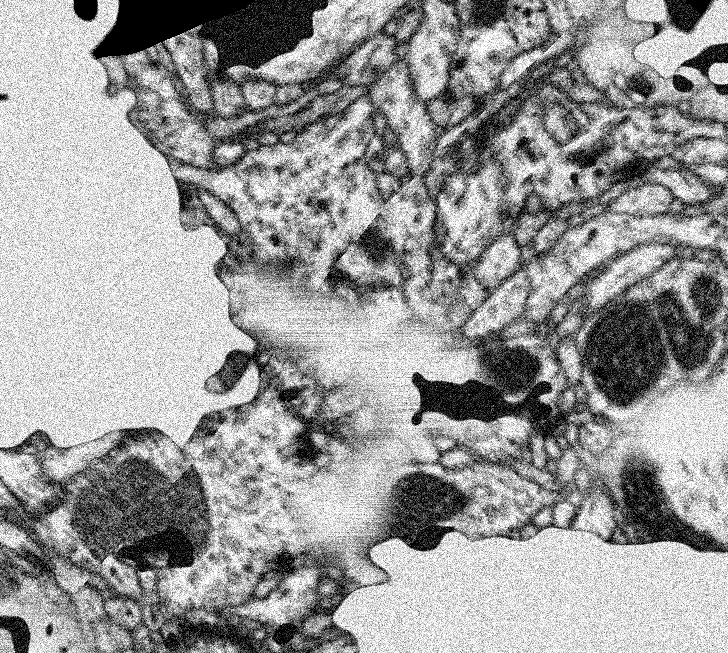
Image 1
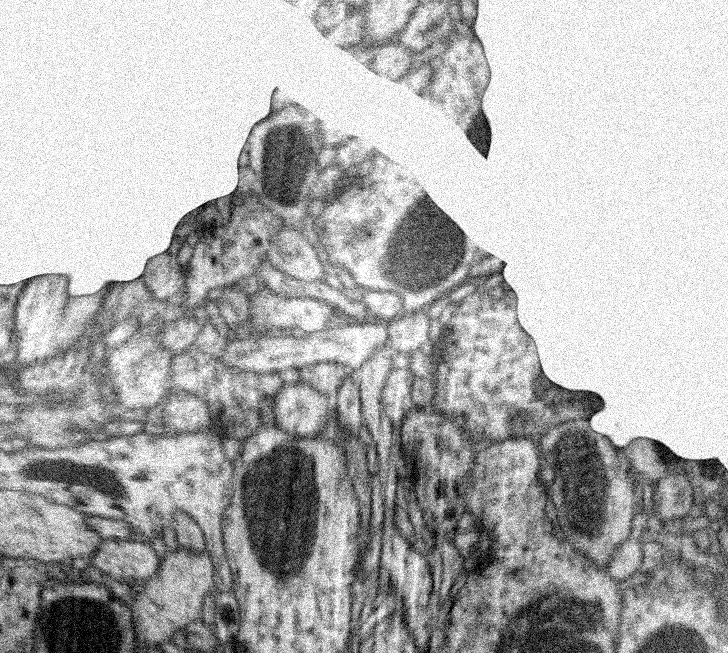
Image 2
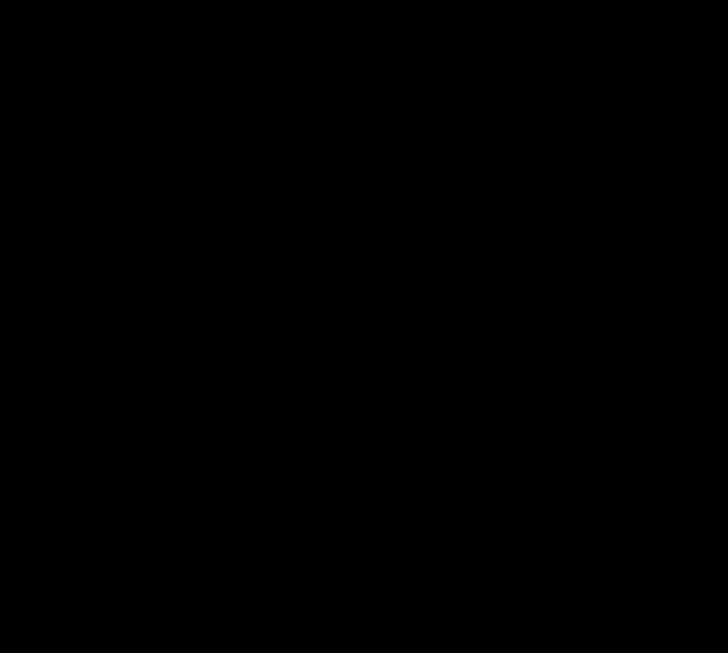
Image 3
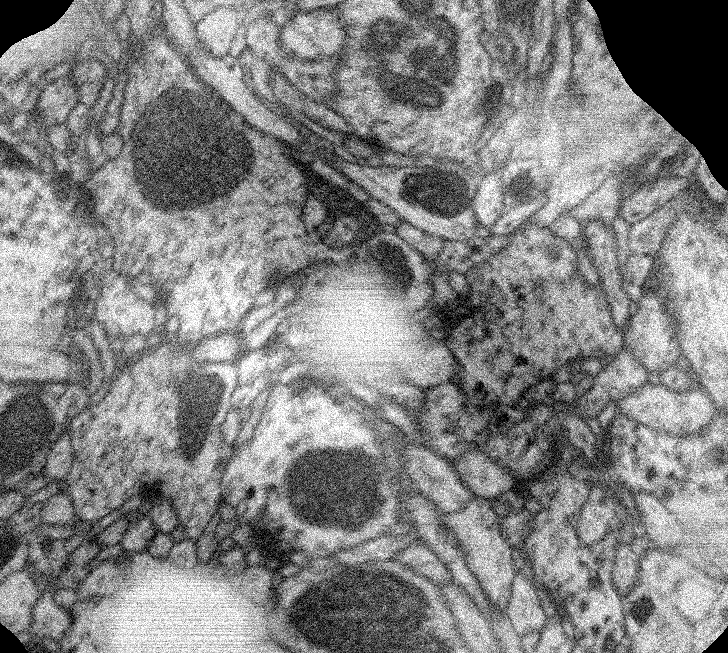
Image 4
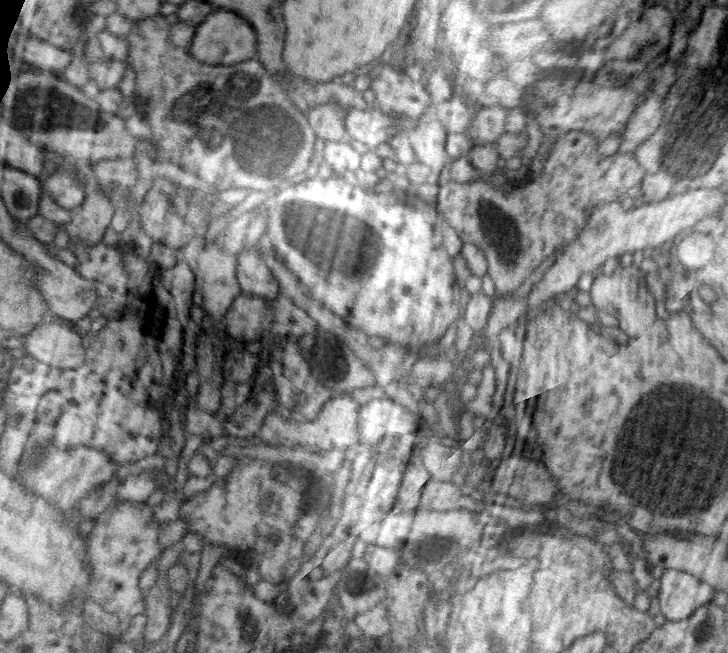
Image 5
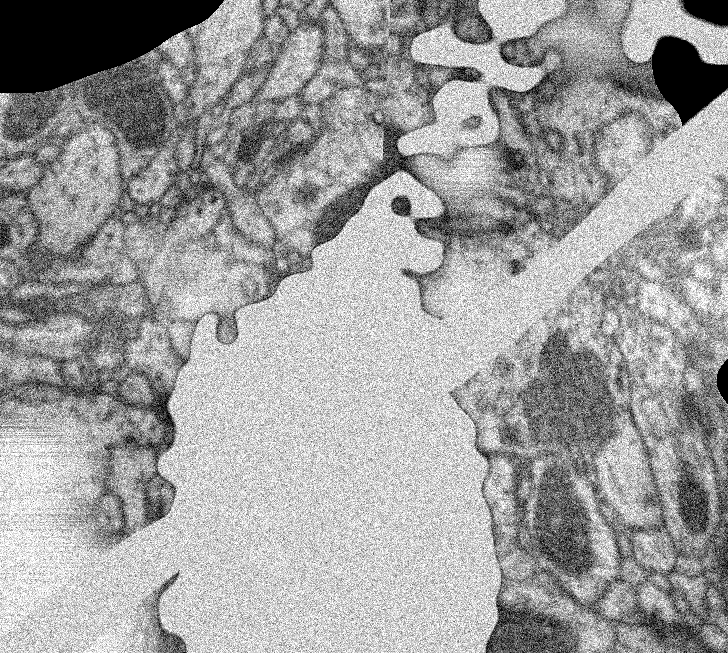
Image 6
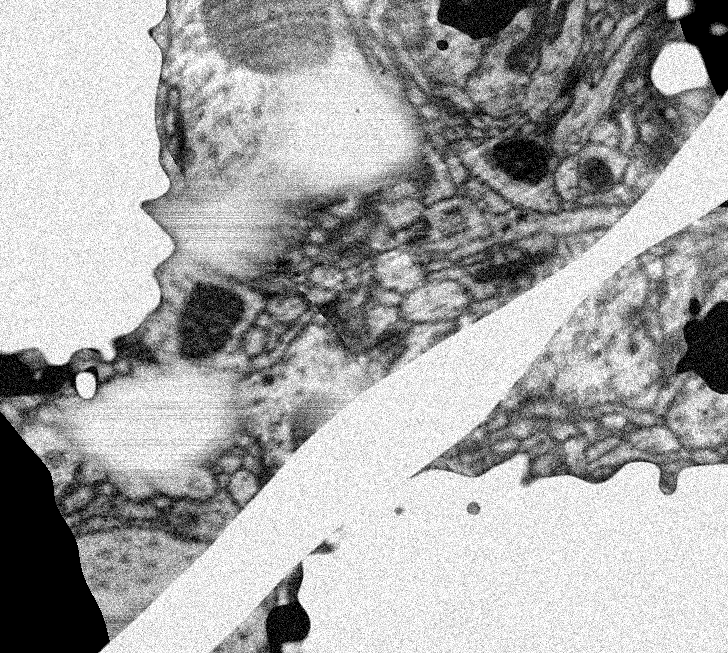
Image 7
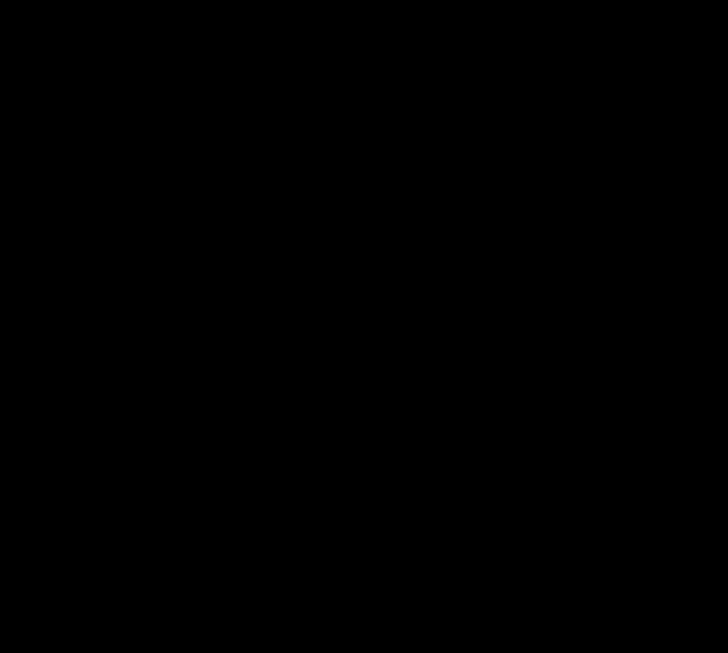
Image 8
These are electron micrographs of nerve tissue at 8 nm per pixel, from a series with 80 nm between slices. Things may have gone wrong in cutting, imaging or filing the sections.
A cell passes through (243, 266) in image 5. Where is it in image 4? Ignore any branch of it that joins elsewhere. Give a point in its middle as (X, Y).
(435, 477)

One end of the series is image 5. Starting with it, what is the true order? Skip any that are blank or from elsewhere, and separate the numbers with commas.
5, 7, 4, 1, 6, 2

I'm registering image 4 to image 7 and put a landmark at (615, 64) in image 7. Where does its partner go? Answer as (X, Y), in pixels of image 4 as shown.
(531, 87)

